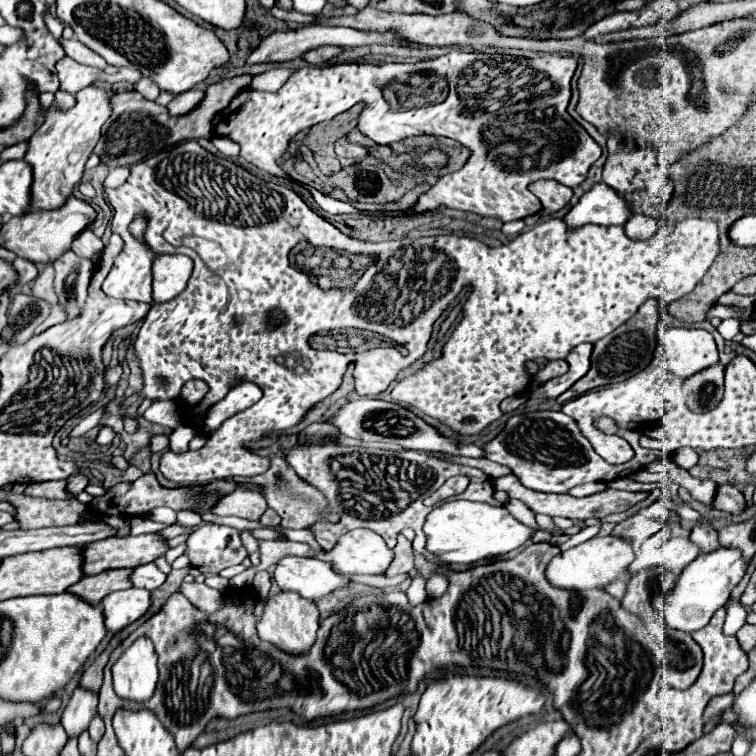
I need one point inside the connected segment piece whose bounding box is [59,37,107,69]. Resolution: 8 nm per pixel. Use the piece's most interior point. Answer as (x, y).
(73, 48)

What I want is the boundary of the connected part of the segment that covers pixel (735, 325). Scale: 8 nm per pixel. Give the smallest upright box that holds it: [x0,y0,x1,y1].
[717,319,739,341]

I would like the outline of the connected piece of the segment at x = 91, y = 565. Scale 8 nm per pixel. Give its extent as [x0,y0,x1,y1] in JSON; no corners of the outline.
[85,533,169,575]

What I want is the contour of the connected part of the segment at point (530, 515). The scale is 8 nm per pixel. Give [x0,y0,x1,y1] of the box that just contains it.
[505,499,542,531]

